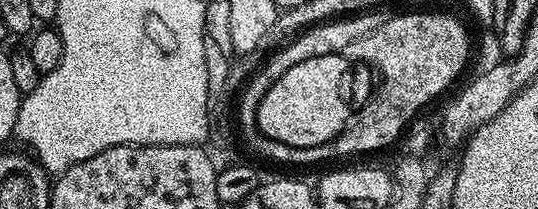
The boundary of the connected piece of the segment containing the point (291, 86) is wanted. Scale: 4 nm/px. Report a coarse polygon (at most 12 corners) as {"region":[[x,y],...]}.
{"region":[[341,54],[291,66],[259,102],[258,130],[295,148],[351,120]]}

